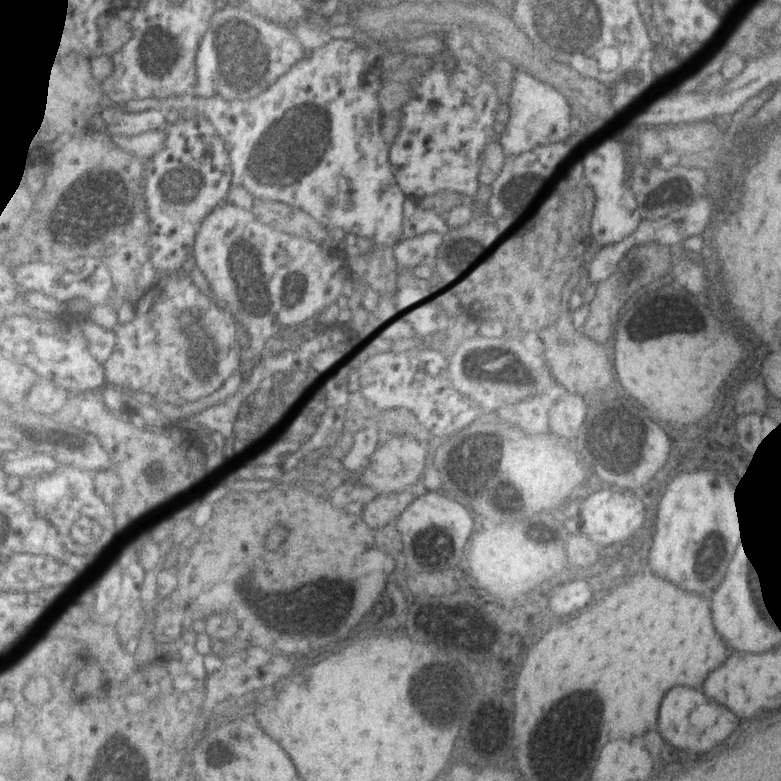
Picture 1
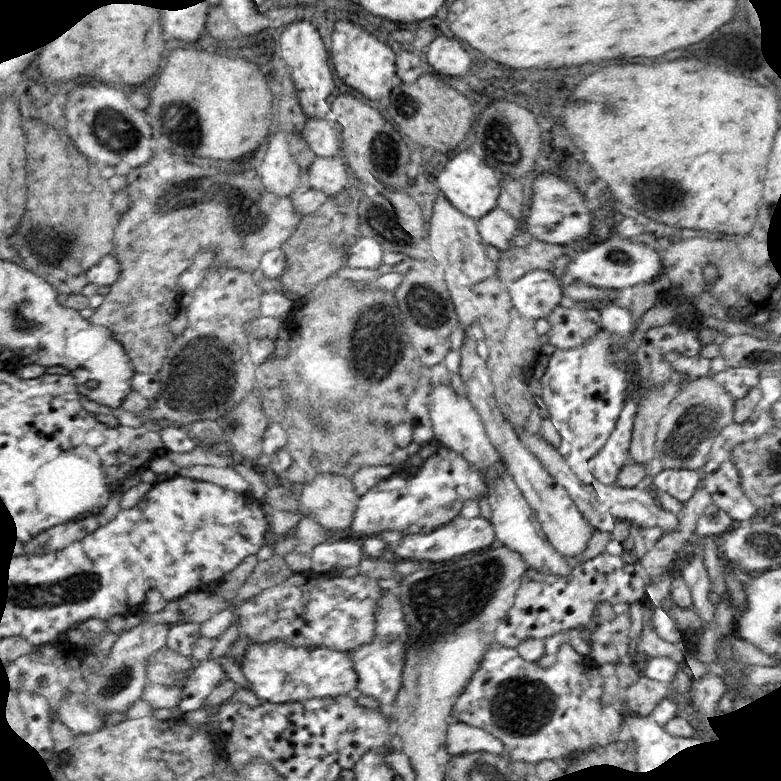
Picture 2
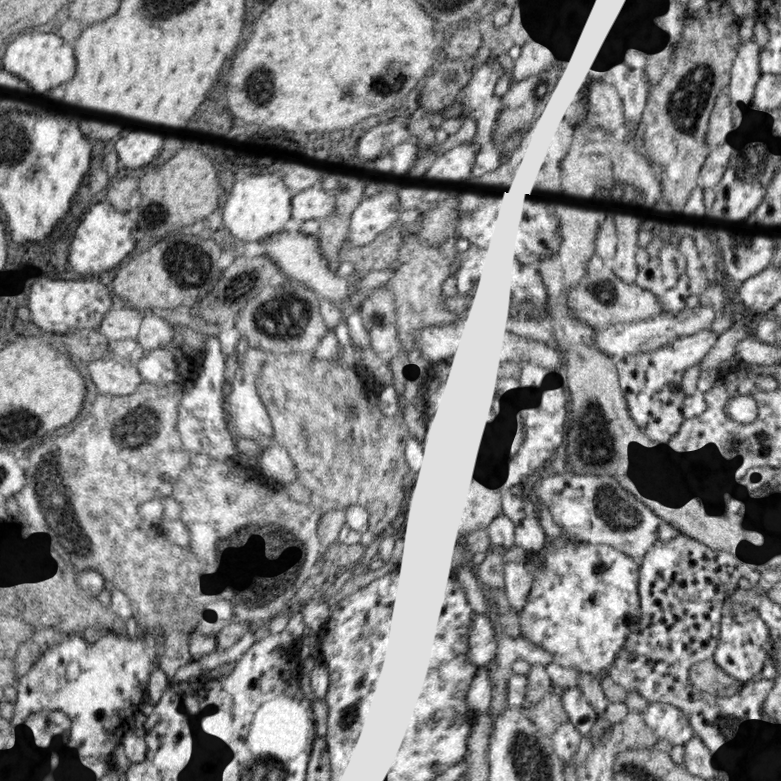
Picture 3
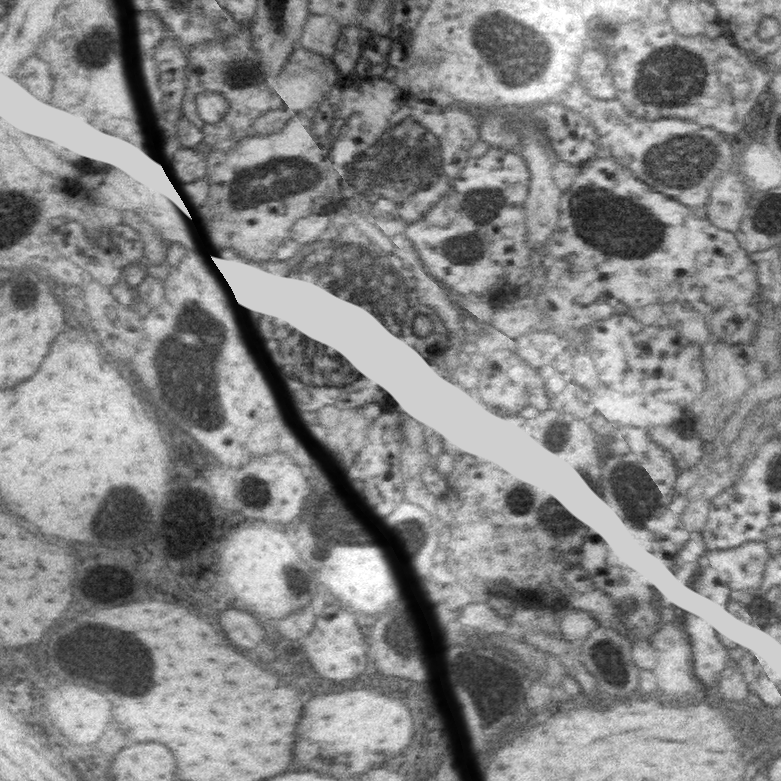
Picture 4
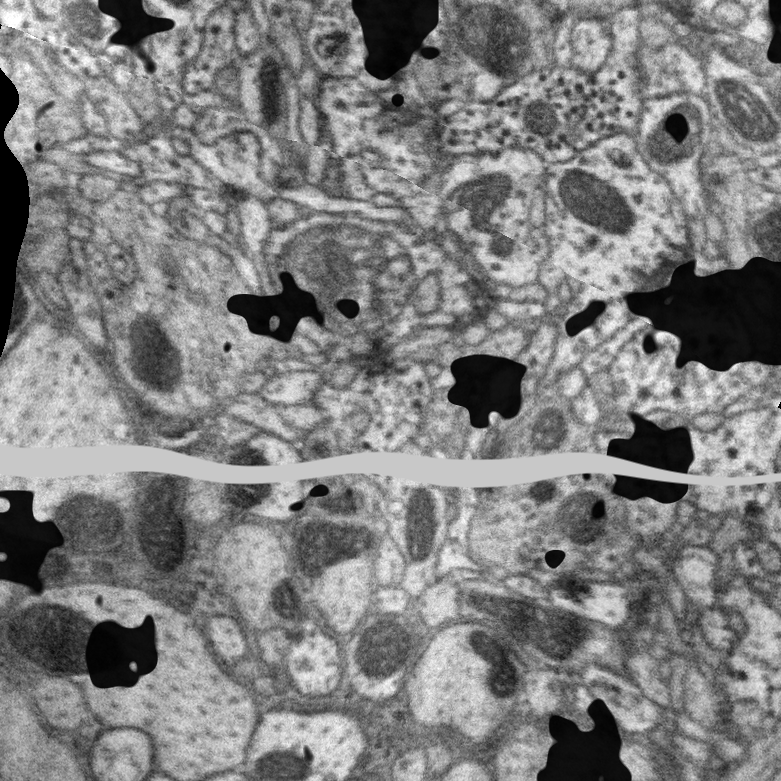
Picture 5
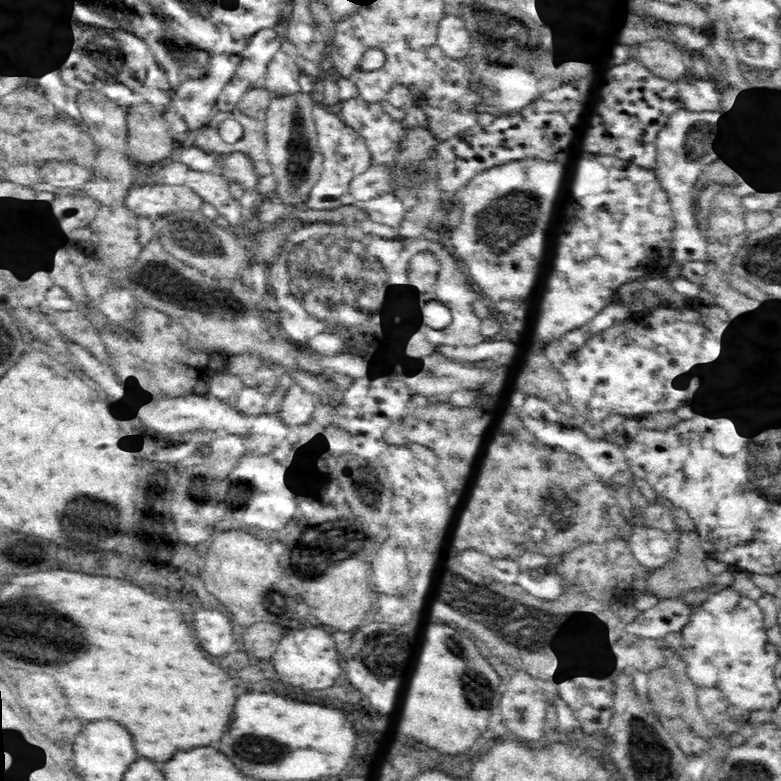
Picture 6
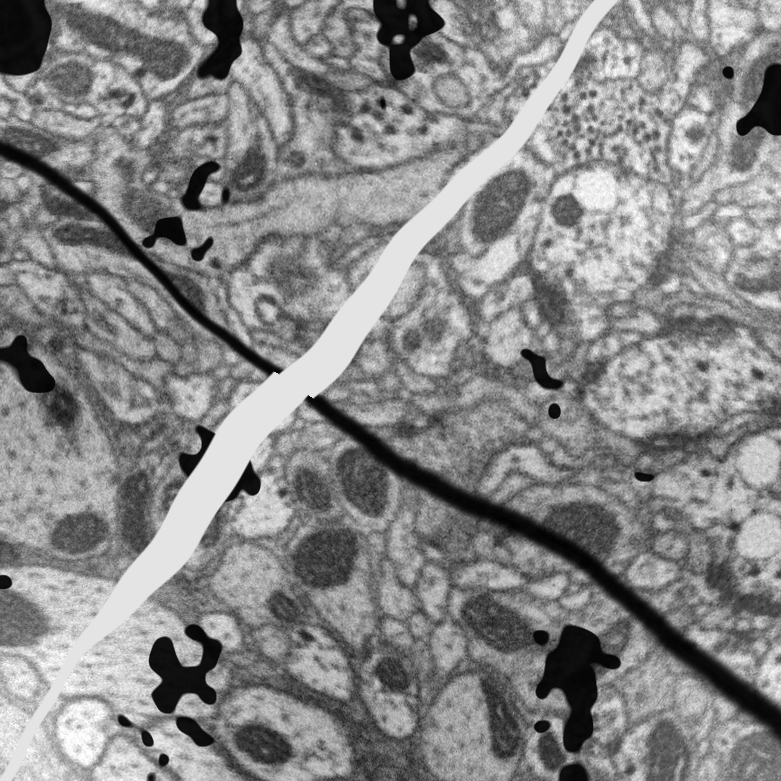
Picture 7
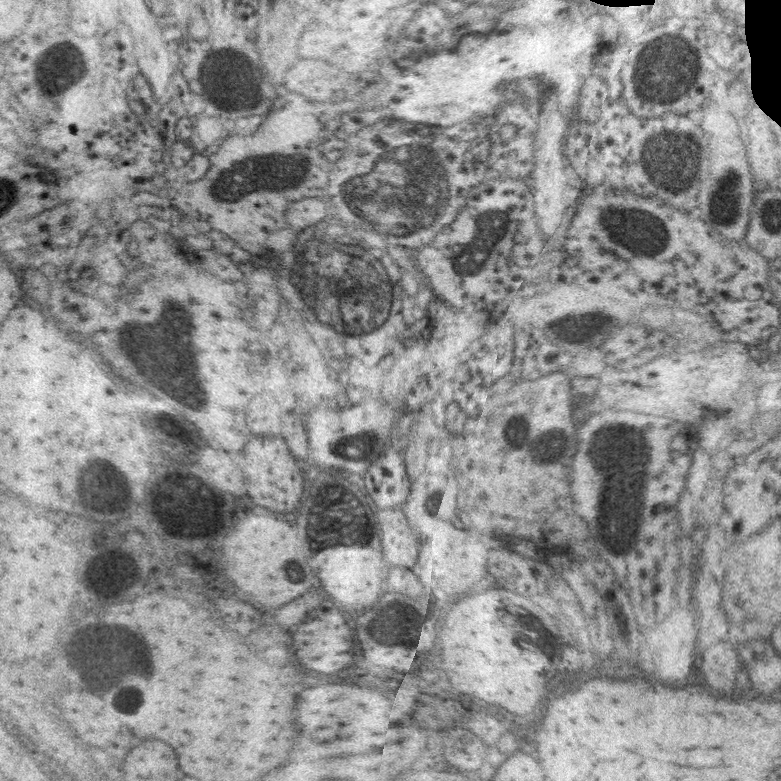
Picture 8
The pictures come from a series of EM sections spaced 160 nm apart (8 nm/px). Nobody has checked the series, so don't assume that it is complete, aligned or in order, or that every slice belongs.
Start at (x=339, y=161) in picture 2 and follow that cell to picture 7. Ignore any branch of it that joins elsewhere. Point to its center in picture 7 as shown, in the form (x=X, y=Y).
(x=395, y=599)

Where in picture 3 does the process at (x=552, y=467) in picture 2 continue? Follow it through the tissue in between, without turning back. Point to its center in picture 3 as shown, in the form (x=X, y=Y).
(x=745, y=185)

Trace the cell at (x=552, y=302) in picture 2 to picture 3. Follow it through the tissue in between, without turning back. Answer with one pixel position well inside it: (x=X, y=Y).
(x=374, y=214)

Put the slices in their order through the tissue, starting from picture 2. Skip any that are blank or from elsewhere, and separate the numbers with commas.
2, 3, 7, 6, 5, 1, 4, 8

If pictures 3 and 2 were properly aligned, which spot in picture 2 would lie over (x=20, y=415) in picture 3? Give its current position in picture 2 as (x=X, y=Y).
(x=196, y=135)

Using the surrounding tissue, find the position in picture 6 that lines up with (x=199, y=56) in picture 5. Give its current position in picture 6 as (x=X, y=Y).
(x=226, y=82)

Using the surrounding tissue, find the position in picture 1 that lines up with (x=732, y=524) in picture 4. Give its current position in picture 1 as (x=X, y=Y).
(x=620, y=84)

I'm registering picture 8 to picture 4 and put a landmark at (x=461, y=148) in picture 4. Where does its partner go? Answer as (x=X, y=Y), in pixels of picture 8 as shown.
(x=468, y=174)

